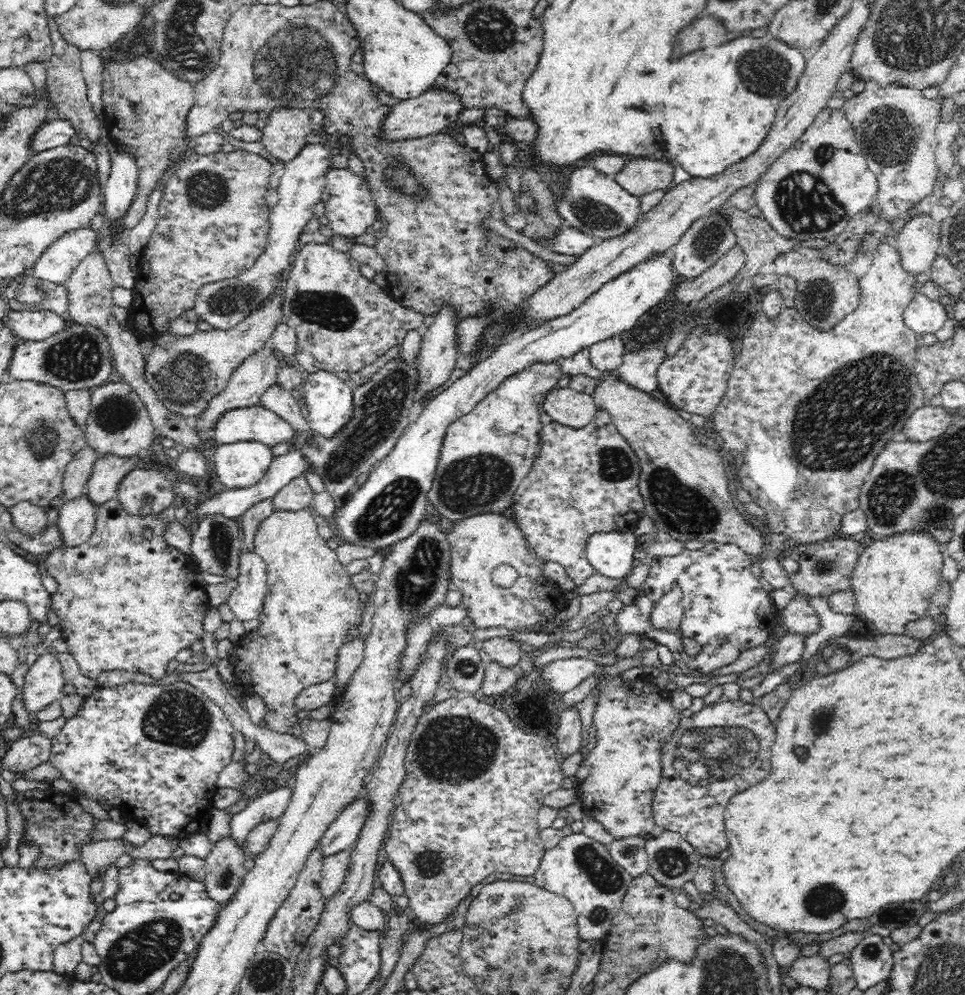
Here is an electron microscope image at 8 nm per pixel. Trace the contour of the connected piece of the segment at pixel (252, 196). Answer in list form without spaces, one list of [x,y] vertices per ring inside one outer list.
[[[234,150],[234,152],[216,152],[212,155],[200,155],[190,154],[188,158],[184,158],[182,162],[178,162],[178,166],[173,168],[169,175],[162,183],[162,196],[159,200],[158,210],[159,218],[156,226],[152,231],[151,238],[148,240],[146,247],[144,248],[141,260],[137,267],[136,277],[137,282],[134,288],[132,288],[132,294],[134,294],[134,300],[130,304],[130,308],[127,309],[128,317],[127,323],[123,326],[124,332],[132,332],[136,336],[137,340],[144,340],[144,338],[155,338],[159,335],[168,334],[168,325],[178,317],[182,317],[186,309],[193,309],[196,293],[203,284],[213,283],[219,280],[226,280],[240,276],[242,272],[246,272],[249,268],[252,268],[256,260],[262,256],[265,252],[267,243],[269,242],[269,230],[270,221],[268,212],[271,209],[266,202],[265,194],[269,190],[269,178],[272,175],[272,165],[270,161],[262,158],[253,153],[248,153],[242,150]]]

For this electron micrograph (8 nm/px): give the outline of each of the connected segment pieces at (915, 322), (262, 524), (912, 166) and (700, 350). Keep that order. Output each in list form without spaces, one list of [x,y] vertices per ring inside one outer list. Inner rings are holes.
[[[917,292],[904,311],[904,324],[916,334],[935,334],[948,320],[944,305],[922,292]]]
[[[312,505],[297,511],[275,510],[259,522],[253,548],[266,563],[266,578],[269,592],[264,598],[260,627],[256,634],[246,634],[242,638],[242,650],[228,655],[234,666],[238,683],[252,686],[254,694],[260,696],[268,708],[264,722],[273,732],[290,733],[299,723],[296,718],[296,696],[310,685],[315,685],[335,676],[338,650],[348,641],[345,640],[348,630],[359,628],[362,624],[363,604],[360,603],[358,590],[348,575],[346,566],[337,559],[334,545],[320,537],[316,531]]]
[[[874,80],[865,81],[865,89],[857,95],[849,95],[844,102],[843,110],[849,122],[854,126],[856,141],[865,156],[872,173],[876,173],[878,184],[878,206],[888,222],[894,222],[898,216],[905,215],[918,202],[932,193],[936,178],[932,174],[924,174],[927,170],[937,174],[933,164],[936,150],[936,124],[942,121],[941,100],[928,100],[922,91],[915,88],[889,85],[879,86]]]
[[[696,326],[684,340],[680,350],[659,364],[657,385],[670,405],[690,414],[709,417],[720,404],[729,388],[729,378],[734,372],[734,348],[726,334],[708,332],[708,328]]]

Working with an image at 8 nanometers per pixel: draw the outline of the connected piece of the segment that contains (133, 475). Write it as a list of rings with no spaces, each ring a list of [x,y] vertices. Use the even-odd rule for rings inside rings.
[[[134,469],[122,480],[116,499],[128,515],[161,512],[173,505],[172,481],[154,469]]]

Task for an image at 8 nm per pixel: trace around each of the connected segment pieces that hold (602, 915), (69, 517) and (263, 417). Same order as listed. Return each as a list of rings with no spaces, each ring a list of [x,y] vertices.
[[[573,832],[563,837],[555,847],[544,851],[538,871],[530,880],[540,888],[565,896],[572,902],[577,912],[580,940],[590,941],[605,938],[632,879],[632,875],[612,858],[608,846],[584,833]]]
[[[86,492],[60,506],[56,525],[62,533],[62,546],[75,547],[89,539],[95,528],[96,508]]]
[[[262,405],[234,407],[224,411],[213,424],[214,440],[218,444],[234,441],[260,441],[270,447],[279,442],[293,443],[293,426]]]

